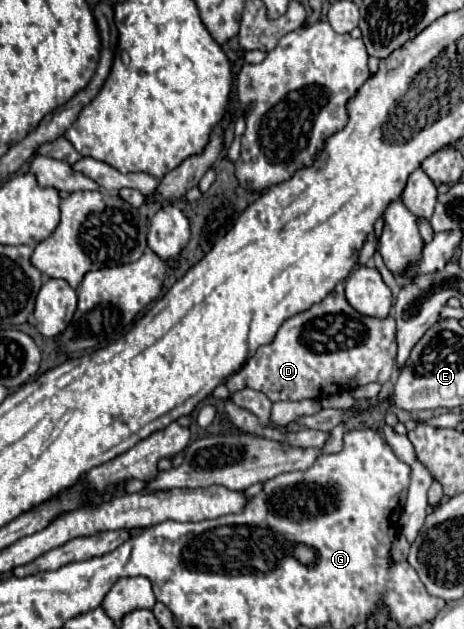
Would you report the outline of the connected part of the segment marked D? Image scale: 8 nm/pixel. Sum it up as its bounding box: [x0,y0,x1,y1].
[226,283,396,401]

